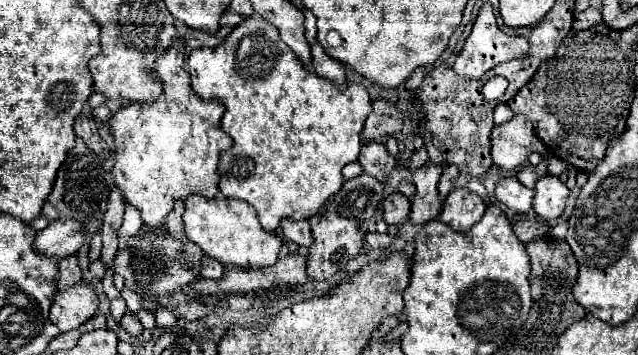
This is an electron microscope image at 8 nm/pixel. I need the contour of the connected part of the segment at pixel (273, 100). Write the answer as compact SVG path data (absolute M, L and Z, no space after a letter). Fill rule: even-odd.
M246 18L238 28L232 30L232 34L226 38L226 42L222 42L218 48L198 48L198 50L192 50L192 54L188 56L188 74L192 78L192 90L202 96L202 98L208 98L208 100L220 100L224 104L225 112L221 120L222 130L226 130L226 134L232 136L234 144L230 150L222 152L222 158L220 158L220 192L226 196L226 198L238 198L238 200L244 200L248 202L250 206L256 208L256 214L258 214L258 220L262 224L264 230L268 232L278 232L280 230L280 222L284 218L288 220L308 220L332 194L336 194L342 184L344 184L344 176L342 176L342 168L350 162L356 162L358 160L358 152L360 152L360 132L362 132L362 126L364 126L364 120L370 112L370 96L368 96L368 90L362 88L360 84L346 84L344 88L316 76L314 72L306 70L302 66L302 62L296 58L296 54L280 40L278 32L276 32L276 26L272 26L270 22L266 20L260 20L260 18Z

